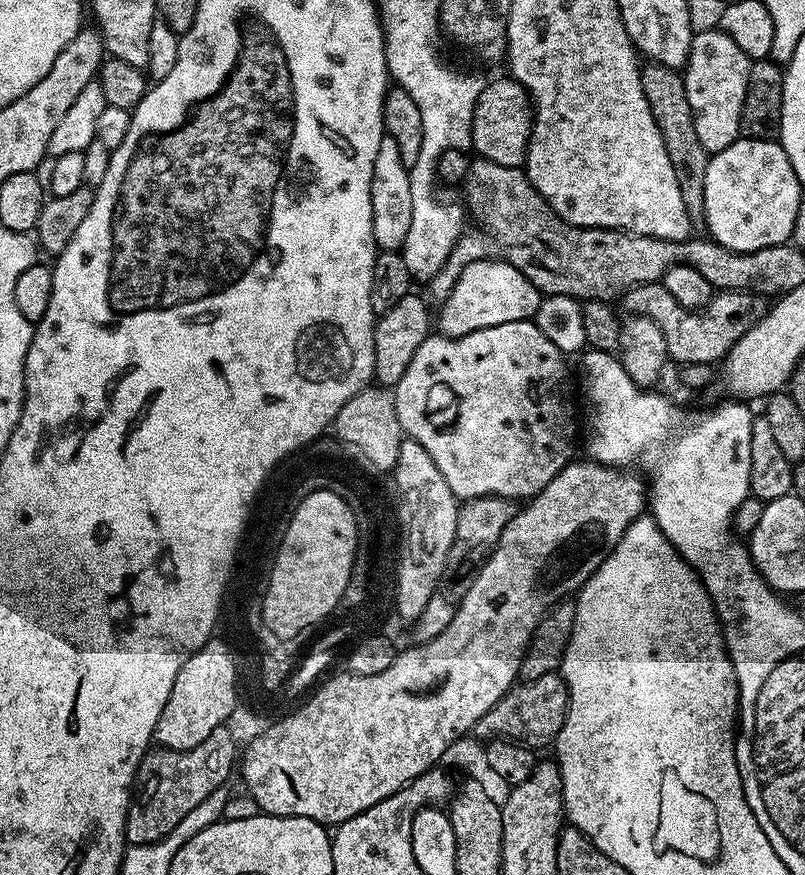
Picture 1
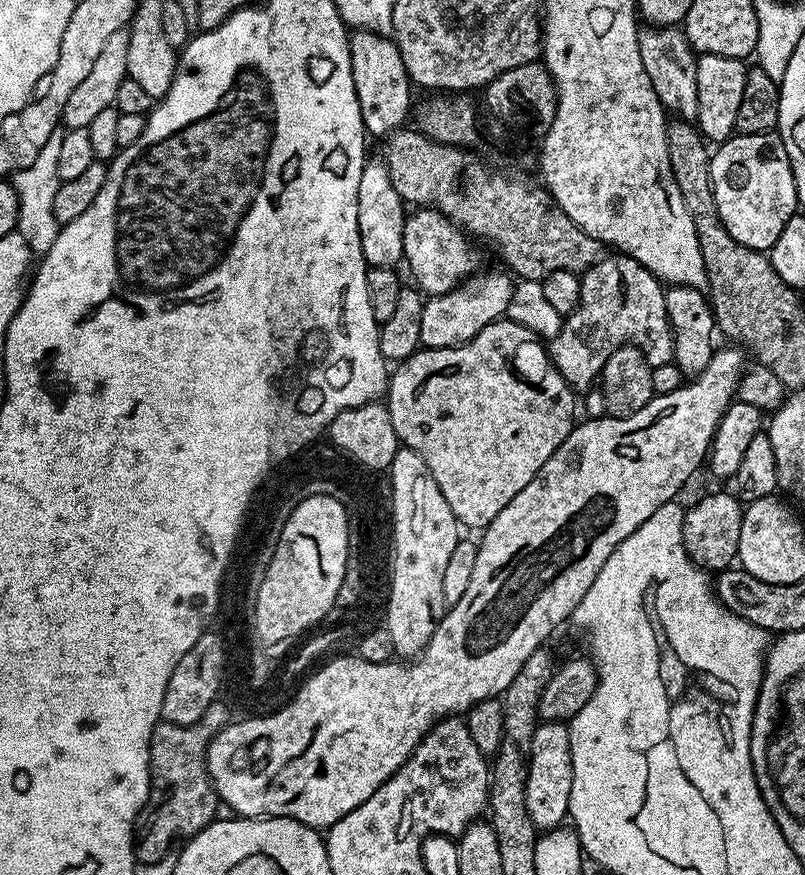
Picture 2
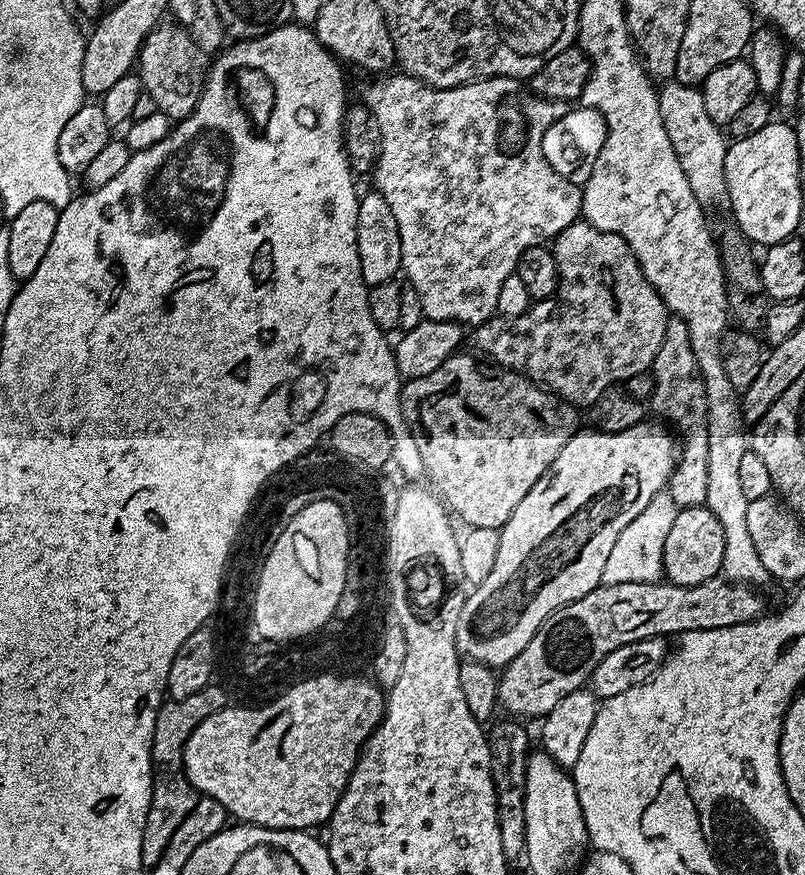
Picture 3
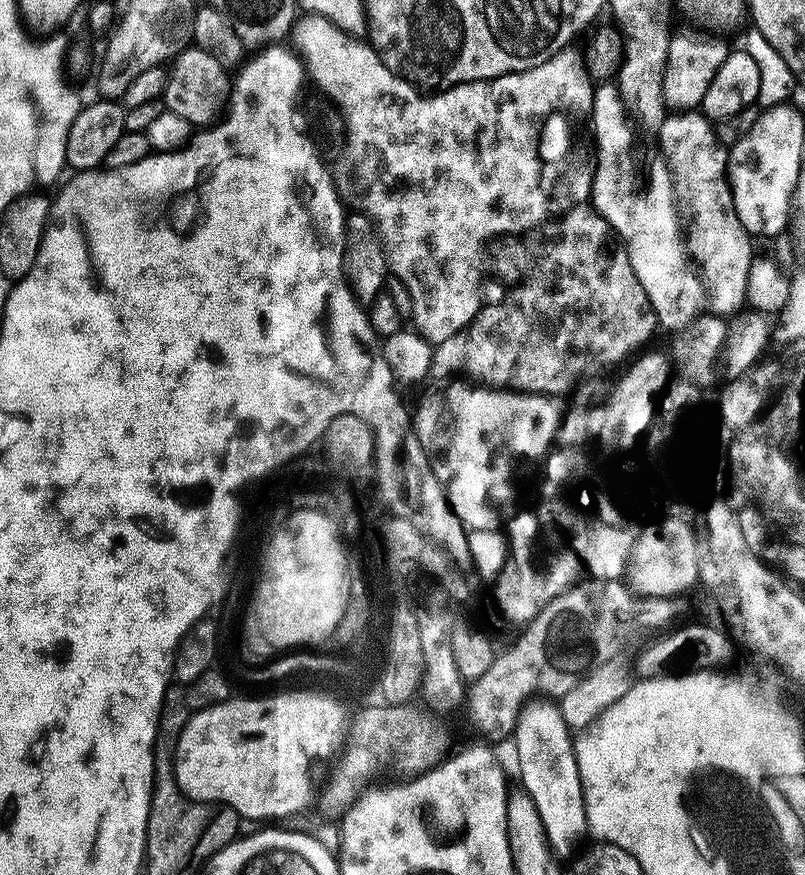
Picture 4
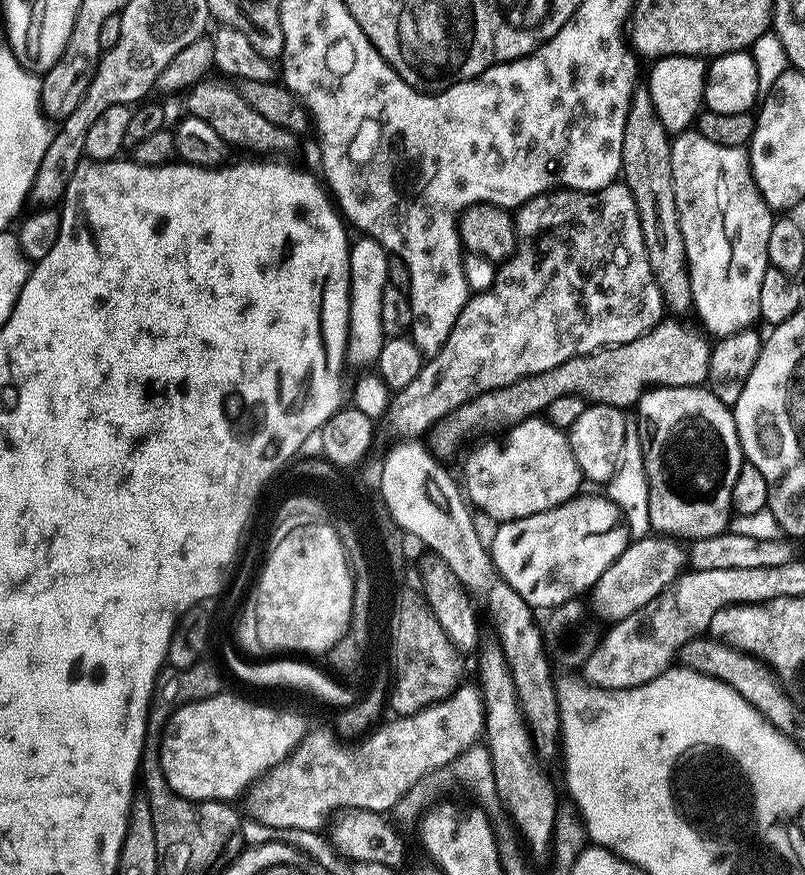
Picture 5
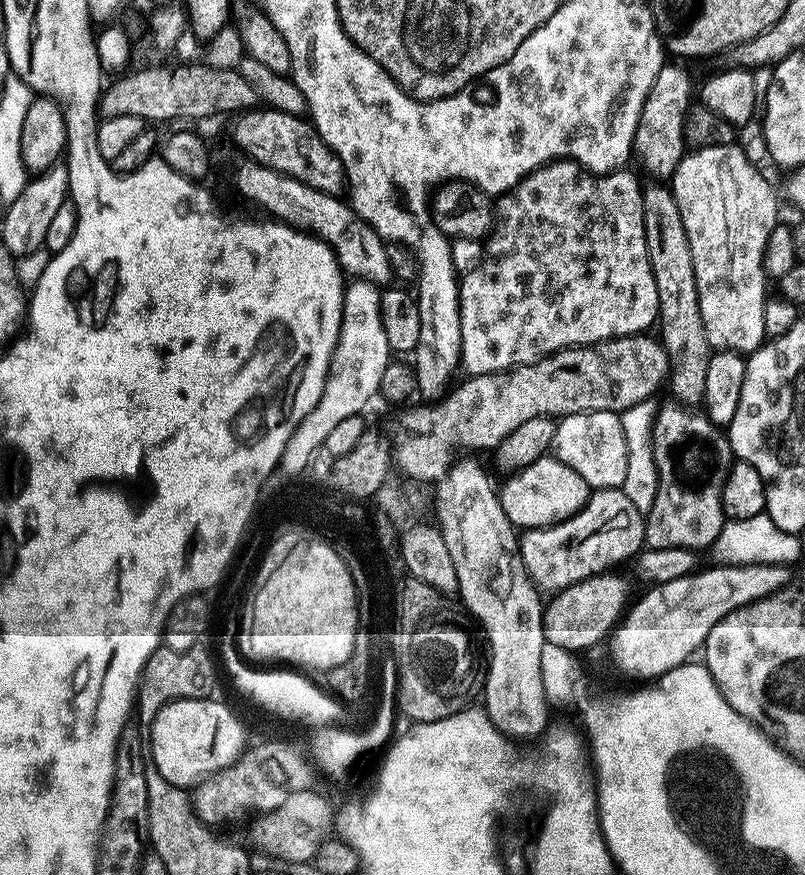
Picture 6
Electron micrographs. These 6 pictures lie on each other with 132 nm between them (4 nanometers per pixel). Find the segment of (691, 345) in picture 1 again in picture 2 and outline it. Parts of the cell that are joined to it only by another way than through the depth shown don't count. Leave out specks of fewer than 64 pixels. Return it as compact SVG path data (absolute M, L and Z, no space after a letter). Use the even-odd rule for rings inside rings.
M623 254L605 255L597 264L592 265L580 276L580 301L573 312L563 317L563 324L556 337L547 345L552 364L562 374L564 381L573 392L584 394L601 379L601 372L607 359L624 345L636 345L640 348L645 362L652 367L673 363L672 328L668 325L668 311L664 301L665 289L661 281L650 270L646 270L634 258Z

